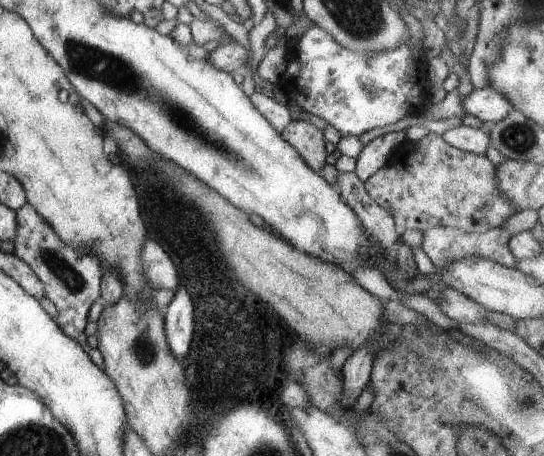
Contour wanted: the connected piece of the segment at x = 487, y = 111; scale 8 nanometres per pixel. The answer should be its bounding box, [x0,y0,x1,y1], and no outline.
[461,86,513,125]

